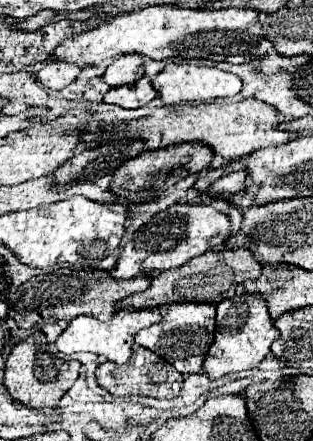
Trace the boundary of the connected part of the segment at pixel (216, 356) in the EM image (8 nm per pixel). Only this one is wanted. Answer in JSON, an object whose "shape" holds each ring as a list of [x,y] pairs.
{"shape":[[[236,294],[216,306],[216,332],[214,344],[210,346],[202,370],[208,374],[210,380],[218,380],[230,374],[238,374],[242,370],[258,368],[258,364],[270,352],[272,342],[278,338],[278,330],[266,310],[266,304],[258,294]]]}

